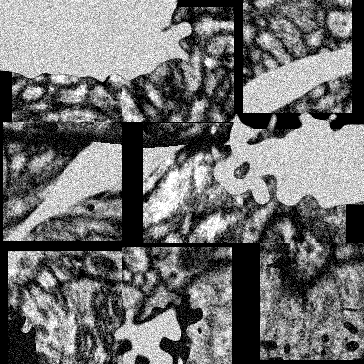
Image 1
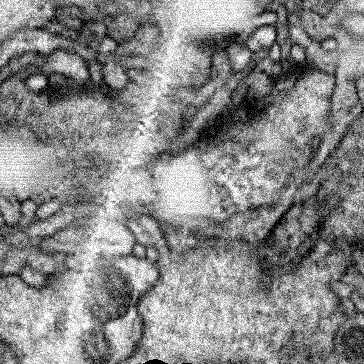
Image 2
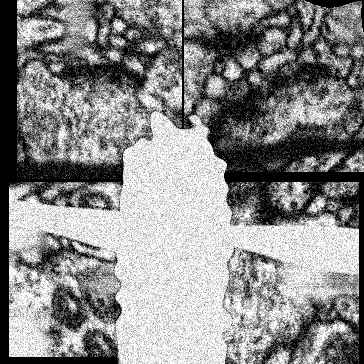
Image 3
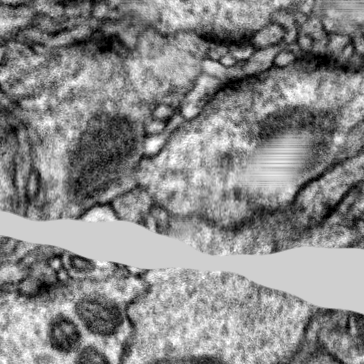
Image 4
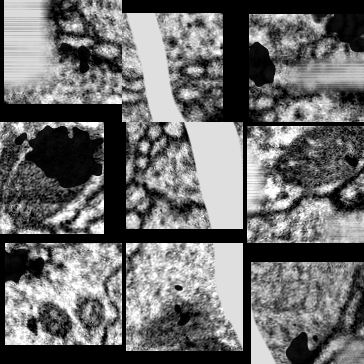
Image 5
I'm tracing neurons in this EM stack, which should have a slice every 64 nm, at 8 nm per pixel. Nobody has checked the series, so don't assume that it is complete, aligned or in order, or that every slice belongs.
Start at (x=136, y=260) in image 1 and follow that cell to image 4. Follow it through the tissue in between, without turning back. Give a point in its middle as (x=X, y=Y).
(x=130, y=207)

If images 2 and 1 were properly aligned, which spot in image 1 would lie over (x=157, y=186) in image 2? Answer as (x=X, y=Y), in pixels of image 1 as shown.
(x=194, y=182)

